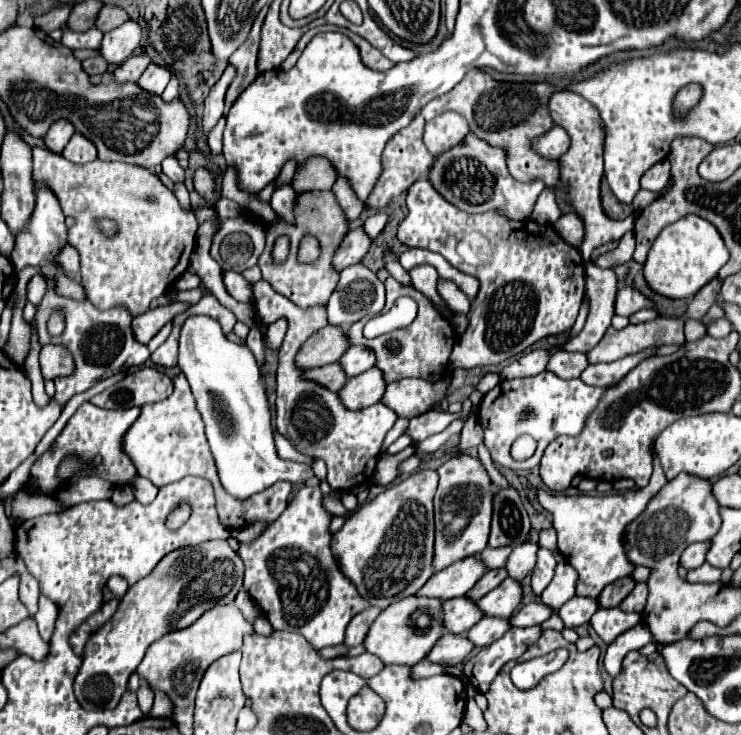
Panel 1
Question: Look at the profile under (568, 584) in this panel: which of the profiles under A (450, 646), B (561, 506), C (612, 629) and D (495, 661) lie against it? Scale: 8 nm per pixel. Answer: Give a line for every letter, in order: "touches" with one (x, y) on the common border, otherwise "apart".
A: apart
B: touches (576, 573)
C: apart
D: apart

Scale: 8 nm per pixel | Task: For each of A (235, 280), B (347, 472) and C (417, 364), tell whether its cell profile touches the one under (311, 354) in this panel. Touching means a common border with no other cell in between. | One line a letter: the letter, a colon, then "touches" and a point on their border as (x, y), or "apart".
A: apart
B: touches (302, 344)
C: touches (346, 338)

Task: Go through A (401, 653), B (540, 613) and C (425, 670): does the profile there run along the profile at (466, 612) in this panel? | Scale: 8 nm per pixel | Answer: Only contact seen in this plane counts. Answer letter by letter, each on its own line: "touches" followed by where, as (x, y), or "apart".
A: touches (442, 618)
B: apart
C: apart

